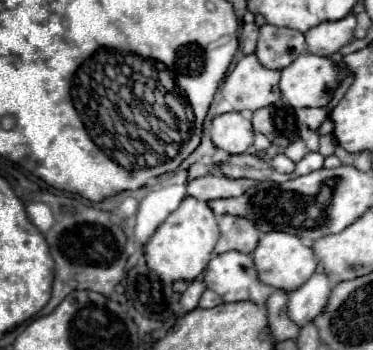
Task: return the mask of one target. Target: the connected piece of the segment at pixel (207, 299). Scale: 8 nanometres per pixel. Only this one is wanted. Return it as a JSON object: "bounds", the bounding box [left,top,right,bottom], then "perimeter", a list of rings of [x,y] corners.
{"bounds":[200,290,222,308],"perimeter":[[[206,290],[204,294],[202,294],[202,298],[200,298],[200,308],[214,308],[214,306],[218,306],[218,304],[222,304],[222,298],[214,292],[214,290]]]}

